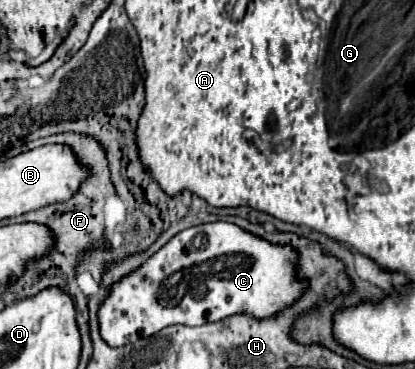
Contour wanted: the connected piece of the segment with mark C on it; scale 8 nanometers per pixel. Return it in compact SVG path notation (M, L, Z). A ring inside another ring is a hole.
M206 223L180 231L136 271L112 283L108 297L98 307L100 335L110 347L122 347L126 343L138 341L138 337L150 337L176 323L204 325L208 321L220 321L236 313L250 313L256 319L266 319L282 311L282 307L294 303L294 299L302 295L302 287L306 287L306 283L294 283L294 275L290 275L290 251L282 251L282 247L242 231L234 223Z

